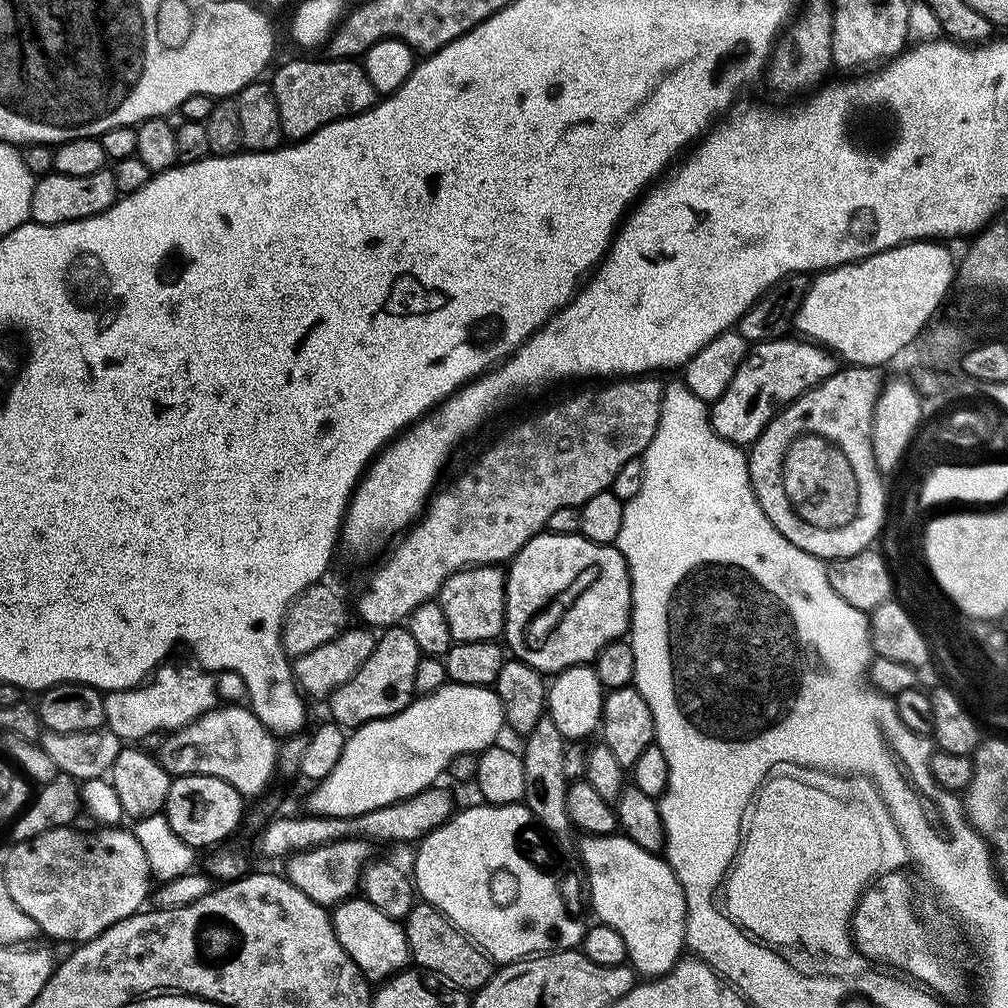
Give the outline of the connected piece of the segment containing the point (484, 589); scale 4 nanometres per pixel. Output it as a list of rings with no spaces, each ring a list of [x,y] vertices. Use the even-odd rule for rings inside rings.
[[[476,564],[473,568],[463,568],[446,578],[438,593],[438,603],[449,623],[453,641],[496,640],[503,633],[505,579],[505,569],[495,564]]]

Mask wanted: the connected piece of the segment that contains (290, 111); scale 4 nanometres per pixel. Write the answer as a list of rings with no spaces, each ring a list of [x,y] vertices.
[[[352,58],[323,59],[288,60],[270,79],[278,106],[280,129],[289,141],[307,140],[322,126],[333,124],[344,116],[370,110],[378,102],[378,94],[374,86],[370,86],[370,78],[366,78],[363,63]]]

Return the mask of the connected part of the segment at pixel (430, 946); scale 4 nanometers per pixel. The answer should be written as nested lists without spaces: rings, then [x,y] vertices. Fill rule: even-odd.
[[[413,903],[410,914],[404,917],[402,923],[408,955],[417,969],[433,972],[460,990],[477,990],[493,976],[494,964],[490,957],[473,940],[458,931],[433,904]]]

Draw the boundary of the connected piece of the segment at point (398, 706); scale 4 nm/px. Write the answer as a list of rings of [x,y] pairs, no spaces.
[[[404,626],[385,628],[379,633],[370,658],[362,662],[358,674],[350,678],[341,688],[332,691],[326,704],[332,711],[331,723],[339,724],[345,730],[355,730],[371,720],[381,720],[398,714],[411,704],[416,687],[414,674],[418,671],[418,662],[422,653],[412,634]]]

